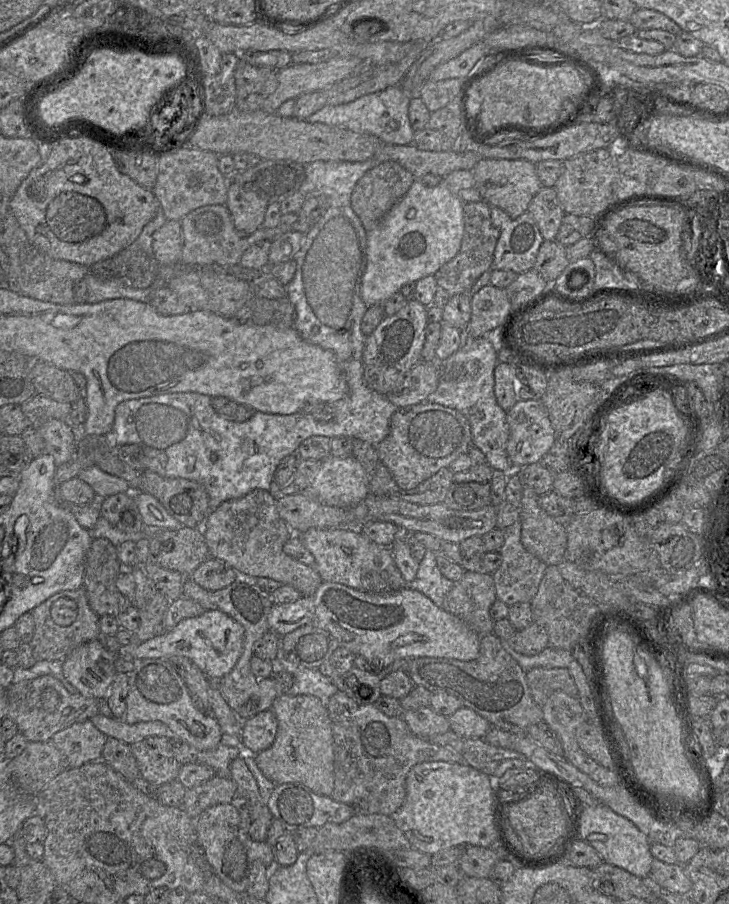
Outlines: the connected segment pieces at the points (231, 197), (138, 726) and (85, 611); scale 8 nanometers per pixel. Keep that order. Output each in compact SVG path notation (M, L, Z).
M230 182L225 205L235 228L249 233L262 226L268 203L238 183Z
M101 713L93 716L90 720L106 737L116 738L129 745L150 736L174 737L170 728L160 721L128 724L123 719L107 717Z
M83 587L58 592L36 606L31 613L35 629L29 643L38 661L63 661L79 645L101 637L100 617L90 608Z

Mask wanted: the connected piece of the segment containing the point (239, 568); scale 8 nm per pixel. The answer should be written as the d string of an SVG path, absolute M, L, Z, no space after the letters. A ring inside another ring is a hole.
M255 489L240 498L223 502L209 512L202 525L202 531L210 557L226 563L244 578L271 578L282 585L294 587L303 596L313 596L323 582L315 567L301 563L284 552L284 544L295 533L280 517L276 506L276 499L267 490Z

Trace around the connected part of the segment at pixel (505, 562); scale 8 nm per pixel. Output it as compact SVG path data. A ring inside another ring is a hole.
M515 521L512 525L503 529L504 543L499 553L501 555L500 566L492 573L496 599L511 606L519 602L530 602L537 593L540 581L546 570L546 565L540 559L529 553L521 543L521 522Z

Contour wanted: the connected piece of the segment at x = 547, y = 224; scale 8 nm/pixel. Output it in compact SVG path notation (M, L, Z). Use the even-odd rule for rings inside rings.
M542 187L527 211L534 218L544 240L553 241L565 215L554 187Z

